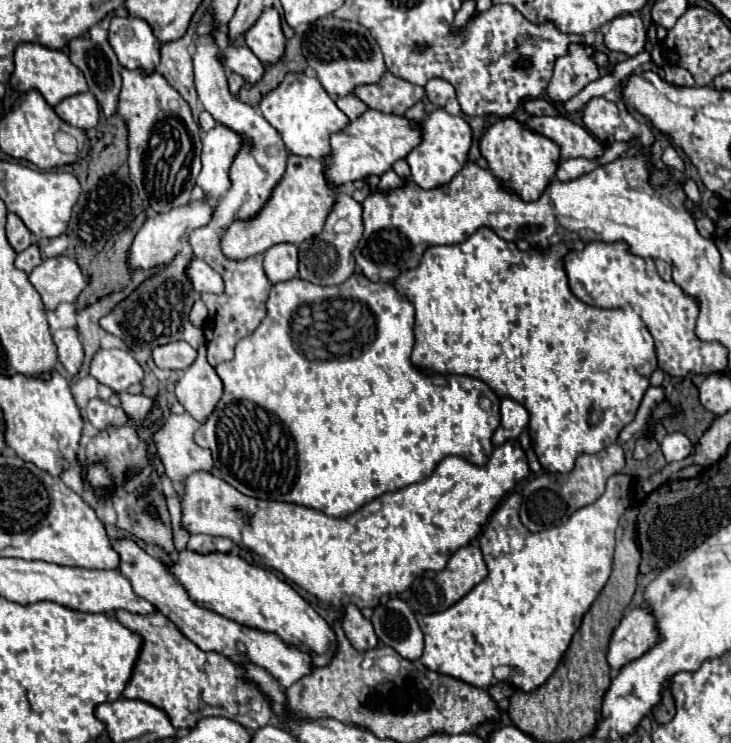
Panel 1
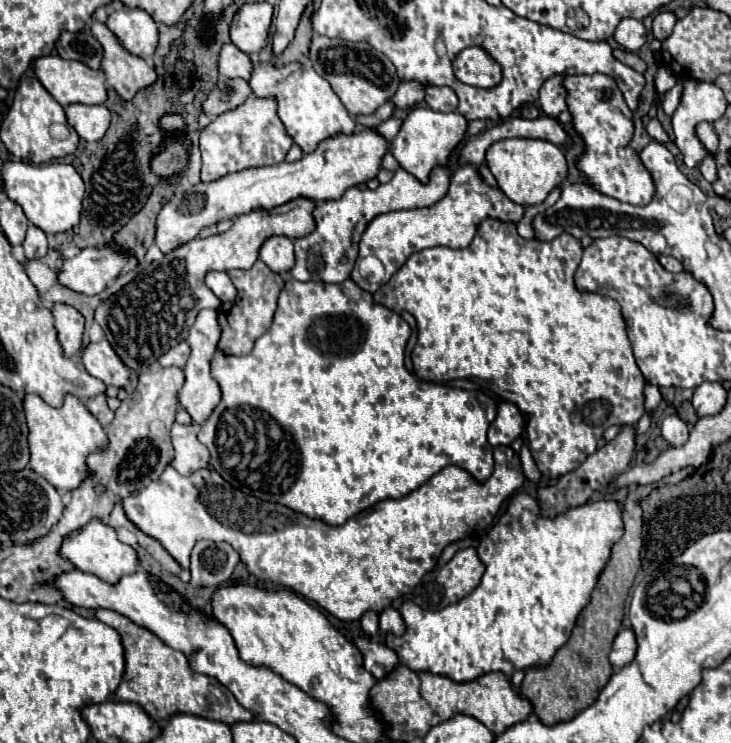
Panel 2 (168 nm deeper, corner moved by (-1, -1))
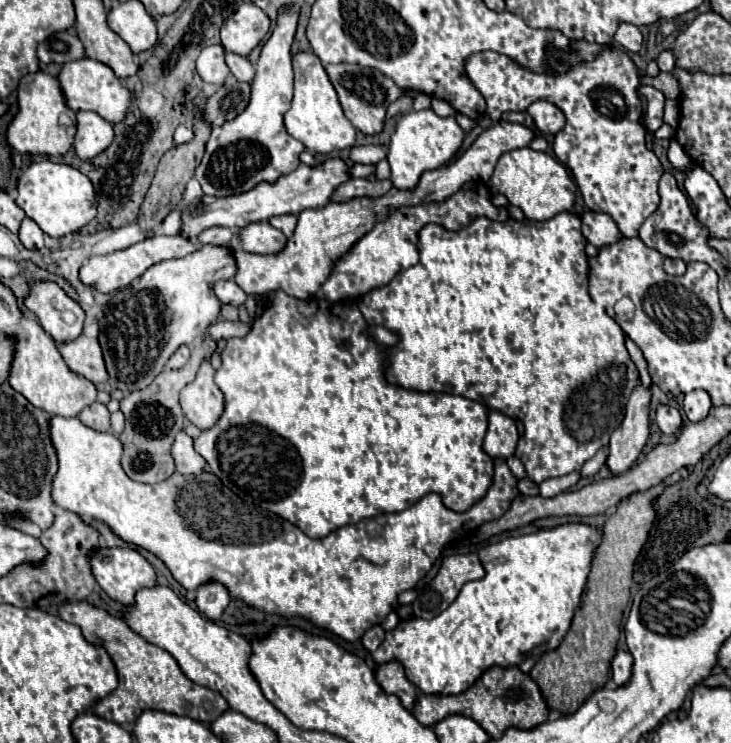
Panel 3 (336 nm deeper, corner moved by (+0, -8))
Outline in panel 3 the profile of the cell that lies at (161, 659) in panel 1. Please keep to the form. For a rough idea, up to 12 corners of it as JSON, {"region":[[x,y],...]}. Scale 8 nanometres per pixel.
{"region":[[88,602],[62,604],[90,644],[104,646],[118,688],[94,704],[132,726],[160,710],[210,724],[222,694],[188,680],[178,662]]}

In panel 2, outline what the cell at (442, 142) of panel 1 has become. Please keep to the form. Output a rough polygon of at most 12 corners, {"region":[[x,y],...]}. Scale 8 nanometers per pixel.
{"region":[[415,107],[391,143],[399,165],[427,181],[467,129],[461,113]]}

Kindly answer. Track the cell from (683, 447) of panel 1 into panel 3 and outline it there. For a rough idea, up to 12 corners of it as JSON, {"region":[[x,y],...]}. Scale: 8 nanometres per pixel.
{"region":[[672,406],[656,408],[656,424],[666,436],[682,428],[682,416]]}

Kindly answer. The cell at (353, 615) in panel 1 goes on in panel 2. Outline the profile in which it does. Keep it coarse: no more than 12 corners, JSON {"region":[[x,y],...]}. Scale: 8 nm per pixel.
{"region":[[367,637],[355,639],[363,665],[385,679],[399,665],[397,653]]}

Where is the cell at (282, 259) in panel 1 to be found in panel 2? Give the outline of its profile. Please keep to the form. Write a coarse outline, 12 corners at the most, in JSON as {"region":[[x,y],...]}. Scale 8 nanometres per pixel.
{"region":[[285,235],[265,239],[261,261],[275,273],[295,265],[293,241]]}

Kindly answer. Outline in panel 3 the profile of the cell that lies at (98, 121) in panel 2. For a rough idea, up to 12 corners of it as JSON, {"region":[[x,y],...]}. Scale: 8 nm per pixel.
{"region":[[76,112],[74,150],[82,160],[104,152],[112,124]]}

